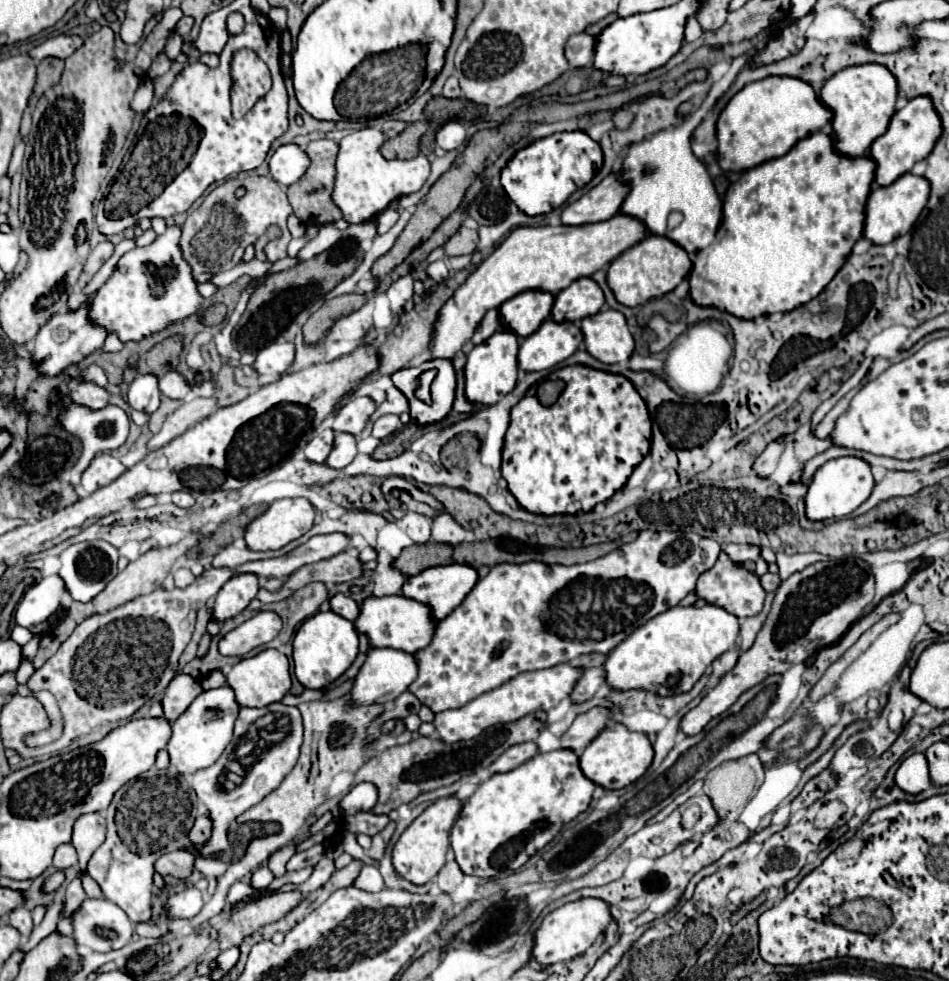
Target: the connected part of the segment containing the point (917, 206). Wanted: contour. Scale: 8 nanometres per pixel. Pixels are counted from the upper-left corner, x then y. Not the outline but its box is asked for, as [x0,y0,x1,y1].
[864,173,930,245]

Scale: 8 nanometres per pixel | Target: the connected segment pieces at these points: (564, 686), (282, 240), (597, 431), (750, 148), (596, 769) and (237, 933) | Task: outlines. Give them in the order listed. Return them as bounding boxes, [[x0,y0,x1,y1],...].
[[434,661,584,743],[180,177,292,273],[502,365,650,513],[718,77,832,171],[580,723,654,789],[218,891,302,949]]

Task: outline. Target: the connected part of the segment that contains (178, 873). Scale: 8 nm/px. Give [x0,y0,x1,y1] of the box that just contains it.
[156,851,194,879]

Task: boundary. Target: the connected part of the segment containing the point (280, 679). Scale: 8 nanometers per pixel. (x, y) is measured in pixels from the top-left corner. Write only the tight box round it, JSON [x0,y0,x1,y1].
[226,649,292,707]

